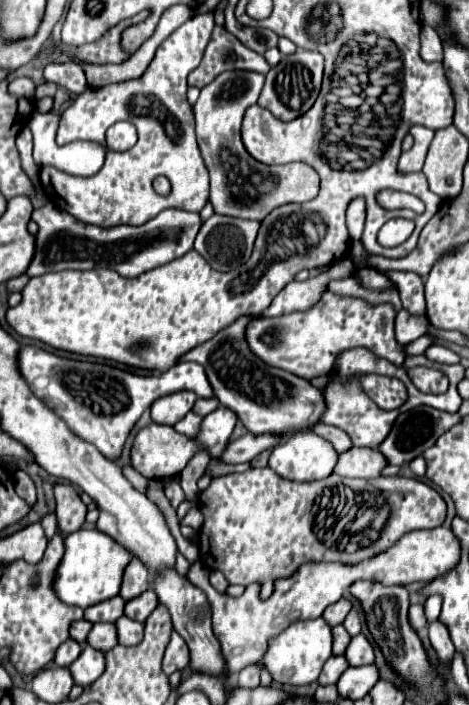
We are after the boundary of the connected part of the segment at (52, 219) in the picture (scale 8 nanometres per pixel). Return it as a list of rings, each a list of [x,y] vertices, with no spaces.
[[[53,206],[35,210],[33,220],[39,224],[39,232],[37,232],[37,252],[33,264],[27,270],[29,276],[59,270],[111,268],[125,278],[133,278],[189,252],[203,224],[197,212],[185,212],[181,208],[165,208],[165,212],[159,212],[159,216],[151,218],[143,226],[121,224],[113,228],[99,228],[93,224],[79,222],[69,212]]]

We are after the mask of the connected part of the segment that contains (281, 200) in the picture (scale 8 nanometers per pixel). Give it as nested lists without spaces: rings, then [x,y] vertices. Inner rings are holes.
[[[219,74],[209,86],[201,88],[199,100],[193,106],[199,150],[203,154],[205,166],[211,176],[209,200],[215,212],[261,222],[269,212],[273,212],[275,208],[283,204],[313,200],[319,194],[321,180],[319,180],[319,174],[311,166],[303,162],[293,162],[293,164],[283,164],[283,166],[265,166],[247,154],[241,142],[241,120],[243,120],[245,110],[257,104],[261,88],[249,88],[247,84],[243,84],[243,80],[239,80],[237,84],[239,88],[231,88],[235,86],[231,84],[233,74],[229,76],[231,80],[223,76],[223,84],[221,84],[221,76],[223,74]],[[227,82],[229,82],[229,88],[225,88]]]

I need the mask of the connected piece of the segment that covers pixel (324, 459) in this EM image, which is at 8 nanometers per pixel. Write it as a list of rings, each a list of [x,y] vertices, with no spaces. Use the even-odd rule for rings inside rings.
[[[299,432],[273,448],[269,468],[279,476],[297,482],[323,480],[333,474],[339,454],[313,432]]]

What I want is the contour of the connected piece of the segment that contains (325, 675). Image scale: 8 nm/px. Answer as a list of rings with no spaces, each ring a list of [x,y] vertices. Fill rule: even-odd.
[[[331,656],[329,662],[325,662],[323,666],[323,672],[321,672],[321,678],[319,678],[319,684],[337,684],[339,676],[349,668],[349,662],[345,656]]]

